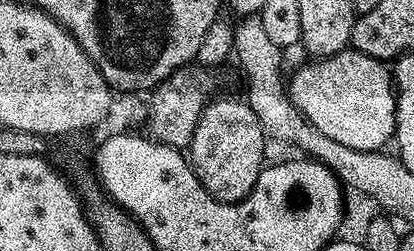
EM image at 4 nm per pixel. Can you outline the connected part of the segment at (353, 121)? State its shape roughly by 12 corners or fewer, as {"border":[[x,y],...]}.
{"border":[[347,49],[306,62],[288,92],[324,137],[395,138],[391,68]]}

